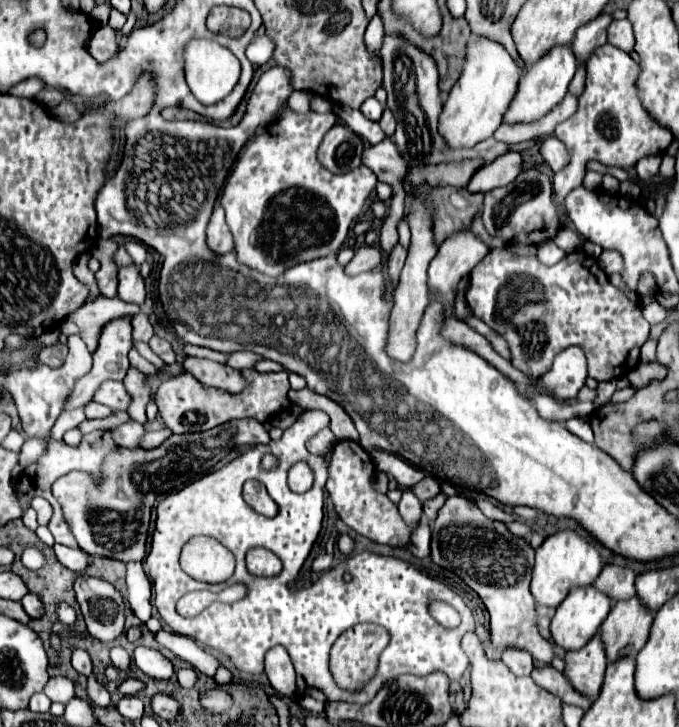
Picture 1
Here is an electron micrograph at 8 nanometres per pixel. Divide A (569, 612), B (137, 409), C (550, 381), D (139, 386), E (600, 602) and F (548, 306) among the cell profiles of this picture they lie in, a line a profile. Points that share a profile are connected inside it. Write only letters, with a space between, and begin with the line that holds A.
A E
B D
C
F

